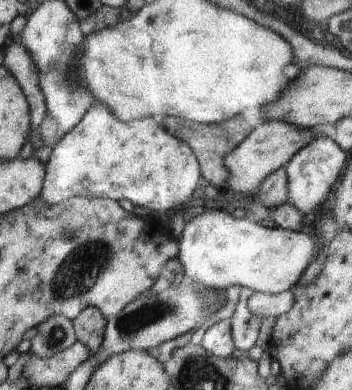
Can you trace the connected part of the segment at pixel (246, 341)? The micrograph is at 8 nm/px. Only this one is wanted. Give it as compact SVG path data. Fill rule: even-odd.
M247 288L240 289L240 299L230 319L235 349L247 352L256 346L262 320L249 311L247 307L249 294L250 291Z

